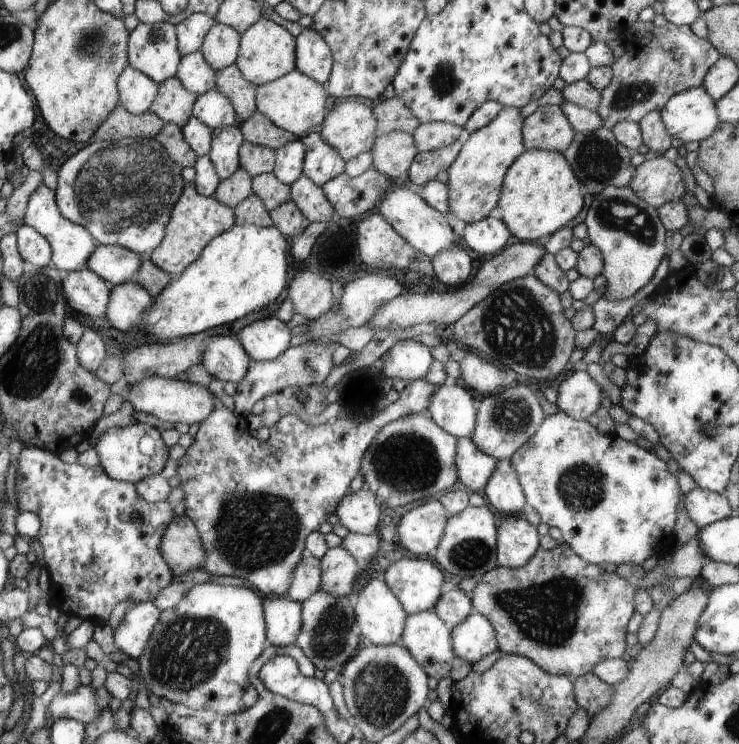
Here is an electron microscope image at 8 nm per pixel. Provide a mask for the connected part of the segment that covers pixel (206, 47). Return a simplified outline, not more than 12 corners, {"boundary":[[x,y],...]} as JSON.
{"boundary":[[216,23],[199,52],[214,71],[235,64],[242,35]]}

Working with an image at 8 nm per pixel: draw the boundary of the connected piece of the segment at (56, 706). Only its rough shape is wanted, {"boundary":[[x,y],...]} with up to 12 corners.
{"boundary":[[96,690],[60,691],[48,704],[50,722],[72,718],[84,725],[102,713]]}

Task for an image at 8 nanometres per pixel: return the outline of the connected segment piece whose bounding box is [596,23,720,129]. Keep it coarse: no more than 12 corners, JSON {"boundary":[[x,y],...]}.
{"boundary":[[688,25],[630,35],[596,110],[610,129],[703,86],[720,52]]}

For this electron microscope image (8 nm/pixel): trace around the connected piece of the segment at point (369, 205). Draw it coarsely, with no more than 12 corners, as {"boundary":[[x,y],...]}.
{"boundary":[[371,167],[322,188],[337,218],[375,210],[391,181]]}

